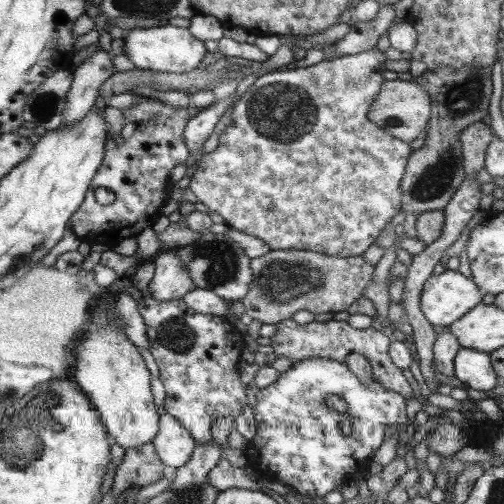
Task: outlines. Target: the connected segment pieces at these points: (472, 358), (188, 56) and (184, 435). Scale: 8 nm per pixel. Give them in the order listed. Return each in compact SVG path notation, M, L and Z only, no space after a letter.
M460 347L455 356L454 366L455 377L472 390L488 392L501 383L490 353Z
M172 23L150 28L136 28L125 32L123 37L125 55L138 69L182 74L198 69L206 54L204 41L200 42L187 28Z
M174 416L161 417L161 434L153 440L159 459L164 465L184 467L193 456L197 446L192 433Z

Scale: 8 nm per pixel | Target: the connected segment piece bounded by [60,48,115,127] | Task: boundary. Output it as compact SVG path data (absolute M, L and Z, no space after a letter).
M99 48L72 71L74 81L68 91L60 127L76 123L92 111L100 94L100 86L115 73L115 67L110 55L104 49Z

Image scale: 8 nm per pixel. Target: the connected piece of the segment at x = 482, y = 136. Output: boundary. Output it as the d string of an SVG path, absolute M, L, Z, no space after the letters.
M486 122L468 124L461 133L461 142L464 155L464 167L467 178L475 182L474 172L484 169L485 155L496 135Z

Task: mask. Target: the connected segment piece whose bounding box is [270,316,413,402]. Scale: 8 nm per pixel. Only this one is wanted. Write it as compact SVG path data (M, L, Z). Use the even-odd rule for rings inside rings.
M337 316L329 321L313 321L305 325L300 325L294 319L282 320L274 324L276 333L270 337L273 352L278 357L286 357L295 362L322 357L338 362L346 362L350 353L360 353L368 359L373 370L373 376L380 384L386 388L401 394L407 401L413 398L413 389L410 382L404 377L402 369L393 363L389 355L390 337L381 330L373 327L367 329L356 329L348 324L345 316Z

